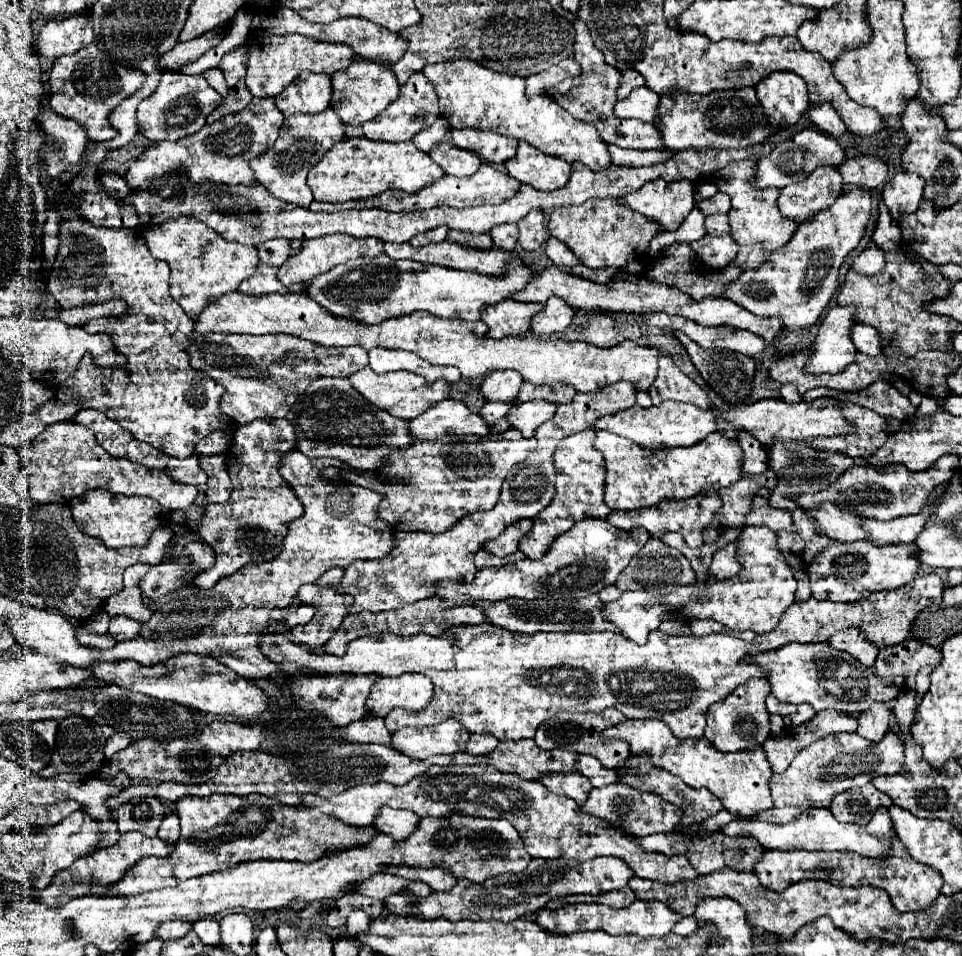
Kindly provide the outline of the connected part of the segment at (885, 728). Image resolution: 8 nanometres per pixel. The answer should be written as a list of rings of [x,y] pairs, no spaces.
[[[877,702],[863,714],[859,714],[859,730],[857,734],[871,740],[871,742],[881,742],[883,736],[889,732],[889,718],[891,710],[887,704]]]

